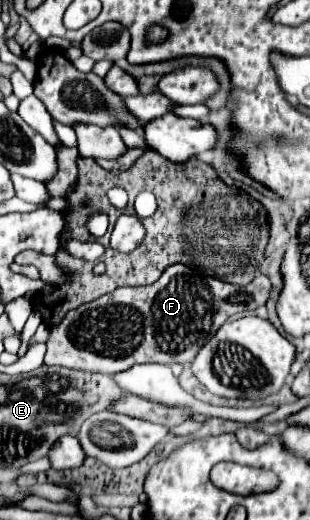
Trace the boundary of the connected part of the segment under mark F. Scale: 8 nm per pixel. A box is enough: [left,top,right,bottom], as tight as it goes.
[47,265,271,373]

